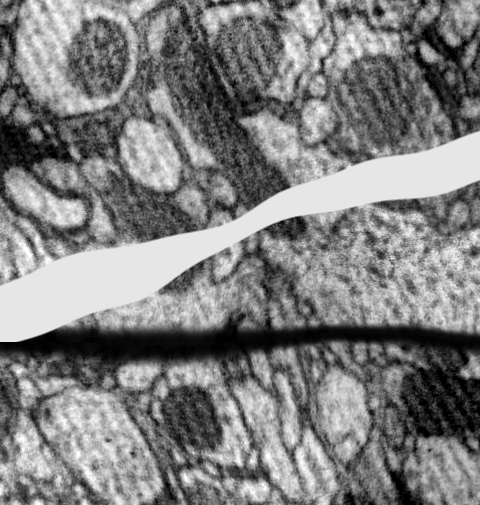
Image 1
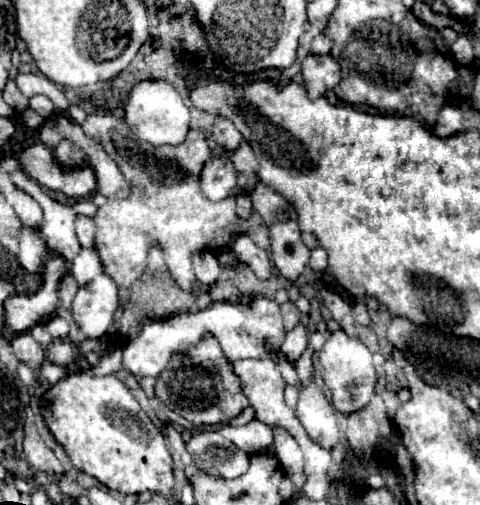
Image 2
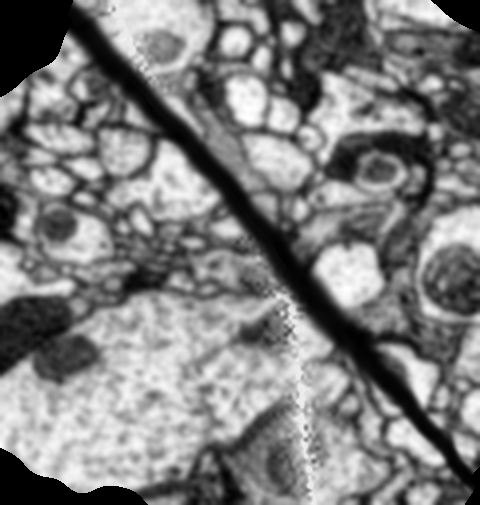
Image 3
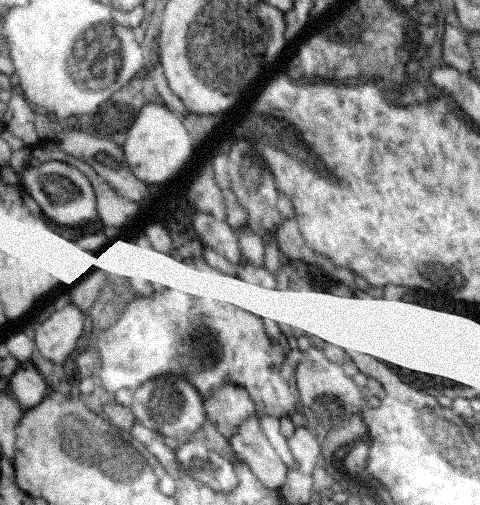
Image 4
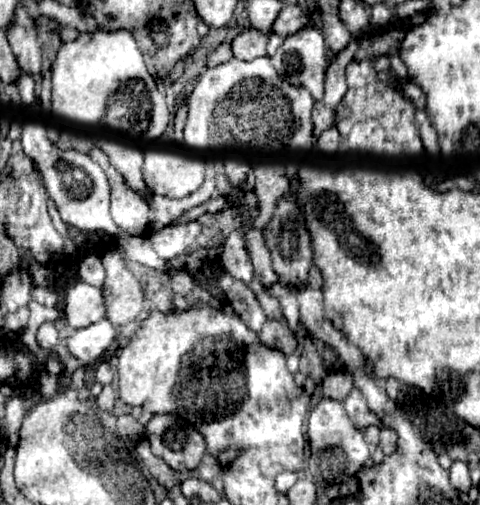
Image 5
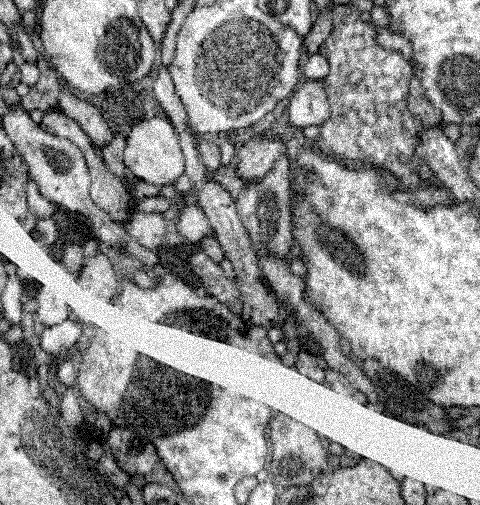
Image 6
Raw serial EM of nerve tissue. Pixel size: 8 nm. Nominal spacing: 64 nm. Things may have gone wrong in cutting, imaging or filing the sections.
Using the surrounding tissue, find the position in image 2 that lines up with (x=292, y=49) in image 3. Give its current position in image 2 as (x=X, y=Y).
(x=32, y=304)

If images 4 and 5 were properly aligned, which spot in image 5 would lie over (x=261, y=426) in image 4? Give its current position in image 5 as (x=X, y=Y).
(x=263, y=470)

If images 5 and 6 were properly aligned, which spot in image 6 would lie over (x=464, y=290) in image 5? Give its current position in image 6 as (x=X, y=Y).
(x=437, y=288)

